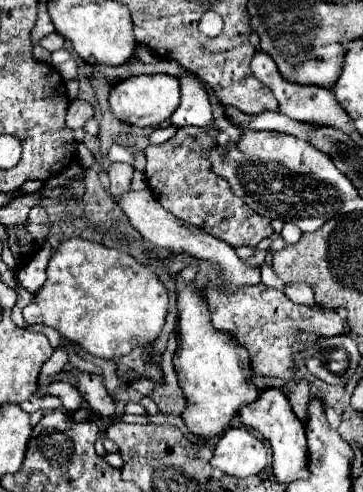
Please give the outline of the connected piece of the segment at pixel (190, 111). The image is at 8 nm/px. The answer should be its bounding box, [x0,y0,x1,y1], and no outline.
[170,76,214,128]

